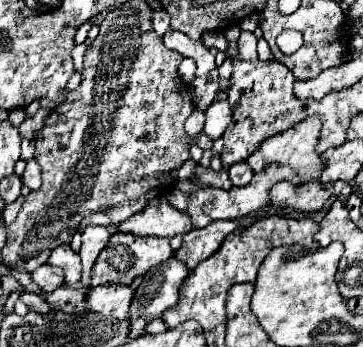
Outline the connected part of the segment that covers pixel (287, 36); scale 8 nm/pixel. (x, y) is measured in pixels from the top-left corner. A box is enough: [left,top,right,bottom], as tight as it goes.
[276,30,303,55]

